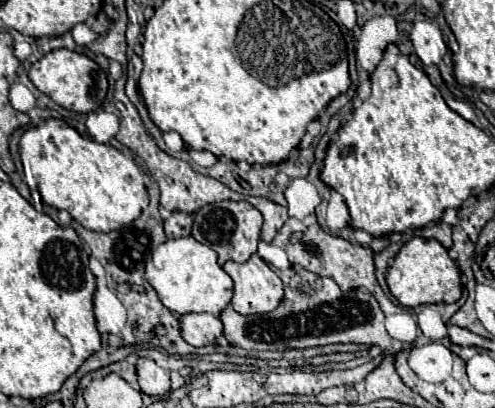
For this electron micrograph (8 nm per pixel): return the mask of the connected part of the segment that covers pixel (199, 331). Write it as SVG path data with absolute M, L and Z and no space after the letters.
M191 313L179 319L181 335L193 347L213 345L223 335L223 323L211 313Z

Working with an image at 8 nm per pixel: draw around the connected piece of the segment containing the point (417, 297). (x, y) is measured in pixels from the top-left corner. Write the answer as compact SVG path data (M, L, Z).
M413 237L397 253L393 265L387 271L387 285L391 295L403 307L419 307L423 303L457 303L463 295L461 271L449 257L447 249L437 239Z

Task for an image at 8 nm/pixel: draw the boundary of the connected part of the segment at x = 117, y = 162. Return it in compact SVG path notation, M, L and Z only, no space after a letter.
M47 119L43 125L29 127L19 141L19 153L24 169L24 180L31 191L41 193L42 200L55 207L65 209L79 221L85 229L91 231L115 231L131 221L135 221L143 207L149 203L145 181L141 169L135 165L133 159L127 159L119 149L111 145L95 143L91 137L79 135L73 127L69 127L61 119Z

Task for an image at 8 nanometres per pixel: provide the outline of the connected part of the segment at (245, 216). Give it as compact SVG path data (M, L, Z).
M219 201L219 203L209 203L195 213L191 235L199 243L217 251L221 265L229 259L237 261L237 263L245 263L253 253L257 253L257 243L261 239L261 225L263 225L263 215L251 203L247 203L247 201Z

